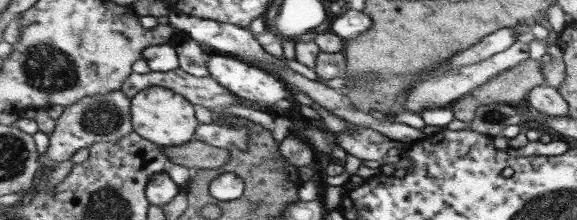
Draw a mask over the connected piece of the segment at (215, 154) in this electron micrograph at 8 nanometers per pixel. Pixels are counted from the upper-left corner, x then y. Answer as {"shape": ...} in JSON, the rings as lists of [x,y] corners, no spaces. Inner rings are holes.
{"shape":[[[193,140],[185,145],[164,146],[163,153],[169,156],[175,165],[181,165],[188,170],[206,171],[221,168],[231,160],[231,152],[206,142]]]}

